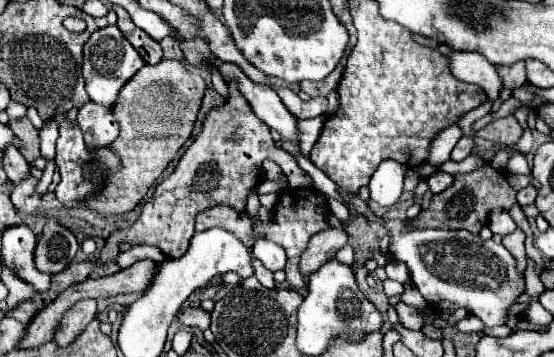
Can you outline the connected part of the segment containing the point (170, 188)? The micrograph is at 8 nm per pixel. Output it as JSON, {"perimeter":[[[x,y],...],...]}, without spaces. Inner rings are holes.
{"perimeter":[[[230,83],[230,99],[222,107],[212,109],[208,113],[202,133],[190,145],[186,155],[180,159],[176,171],[156,187],[152,199],[144,207],[140,221],[134,223],[130,229],[116,231],[106,241],[106,247],[102,249],[98,259],[102,263],[114,261],[116,255],[120,253],[118,243],[124,243],[124,241],[132,245],[140,245],[140,243],[156,245],[162,249],[162,253],[168,259],[182,257],[186,253],[186,247],[190,245],[190,239],[194,233],[194,219],[200,211],[216,205],[230,205],[236,211],[246,209],[246,195],[262,179],[264,159],[272,159],[282,167],[292,189],[312,187],[310,175],[298,167],[298,163],[290,153],[274,145],[266,123],[262,123],[254,115],[248,101]]]}

